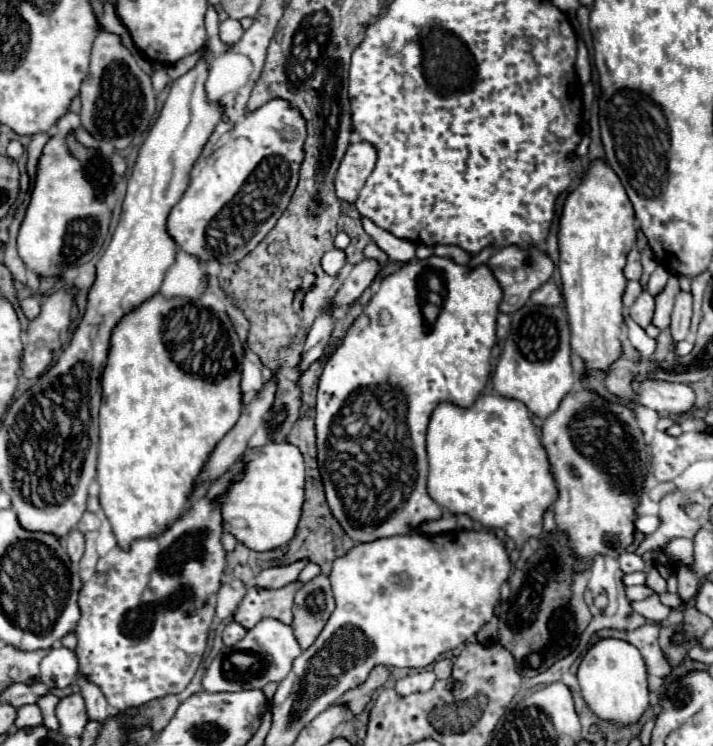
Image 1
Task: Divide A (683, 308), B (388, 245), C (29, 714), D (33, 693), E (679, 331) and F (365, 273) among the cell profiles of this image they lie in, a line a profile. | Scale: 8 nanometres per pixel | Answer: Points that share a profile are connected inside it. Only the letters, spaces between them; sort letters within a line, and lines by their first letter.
A E
B
C
D
F

